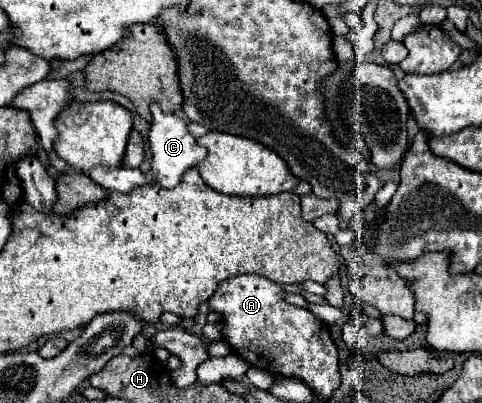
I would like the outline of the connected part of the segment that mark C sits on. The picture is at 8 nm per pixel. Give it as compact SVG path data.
M157 103L153 105L153 123L149 133L149 143L153 151L153 159L151 159L153 179L163 189L175 189L181 183L185 171L199 167L199 163L203 163L207 157L207 151L199 147L195 137L189 133L187 123L177 115L165 115Z

